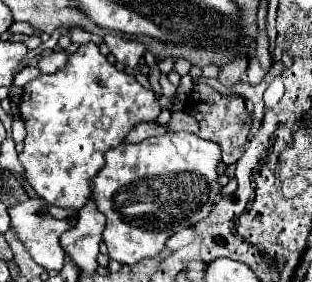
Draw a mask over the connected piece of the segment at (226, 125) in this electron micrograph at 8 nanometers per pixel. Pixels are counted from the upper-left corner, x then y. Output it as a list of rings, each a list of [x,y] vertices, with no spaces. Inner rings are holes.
[[[195,80],[193,82],[193,92],[187,96],[187,110],[185,112],[199,122],[199,128],[201,128],[199,138],[219,144],[221,162],[225,166],[235,164],[243,156],[253,114],[247,110],[245,100],[241,96],[237,96],[237,94],[221,94],[215,88],[211,88],[207,82]]]

